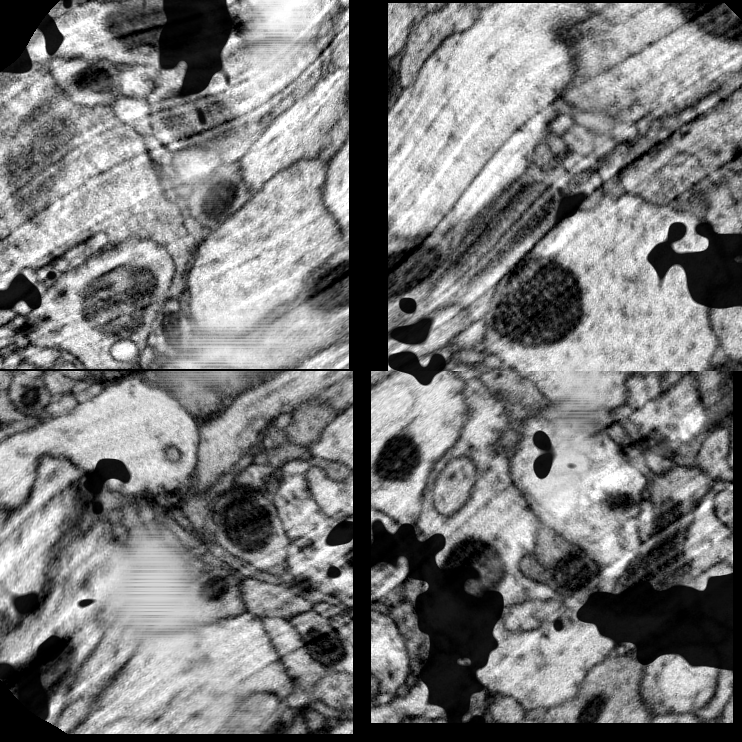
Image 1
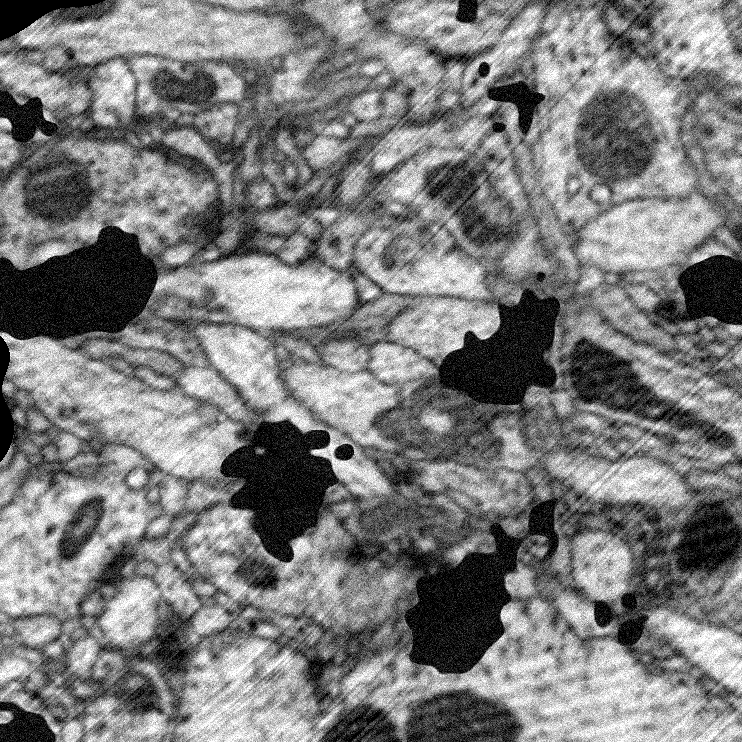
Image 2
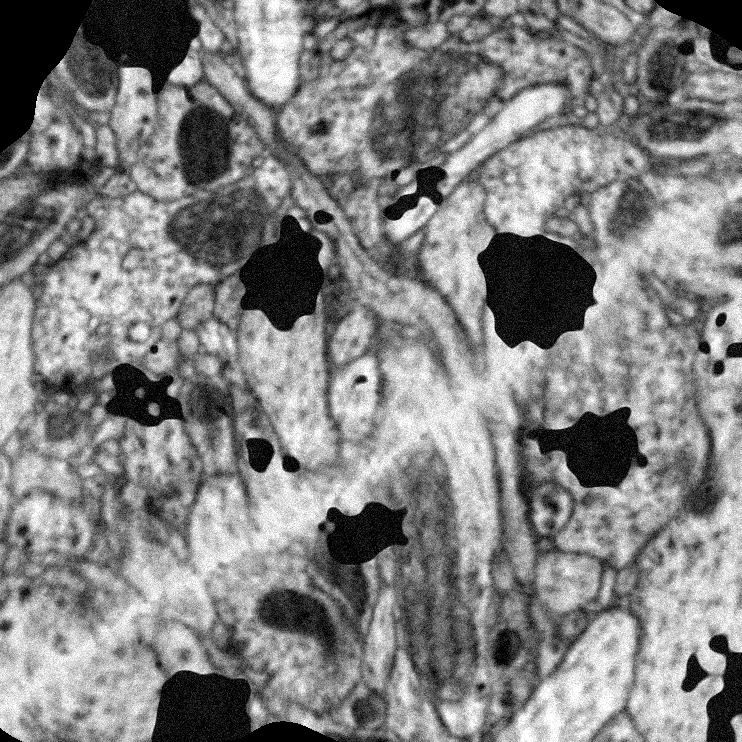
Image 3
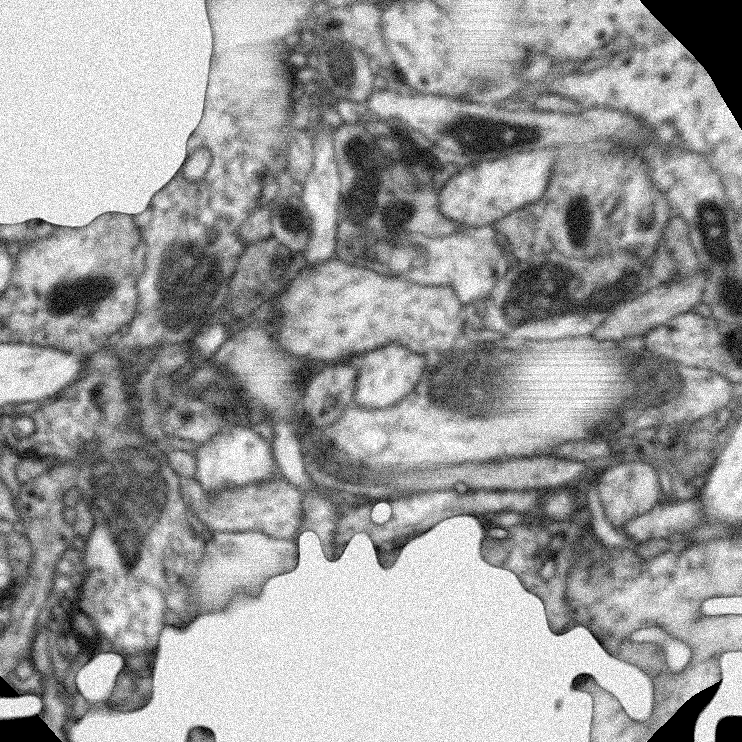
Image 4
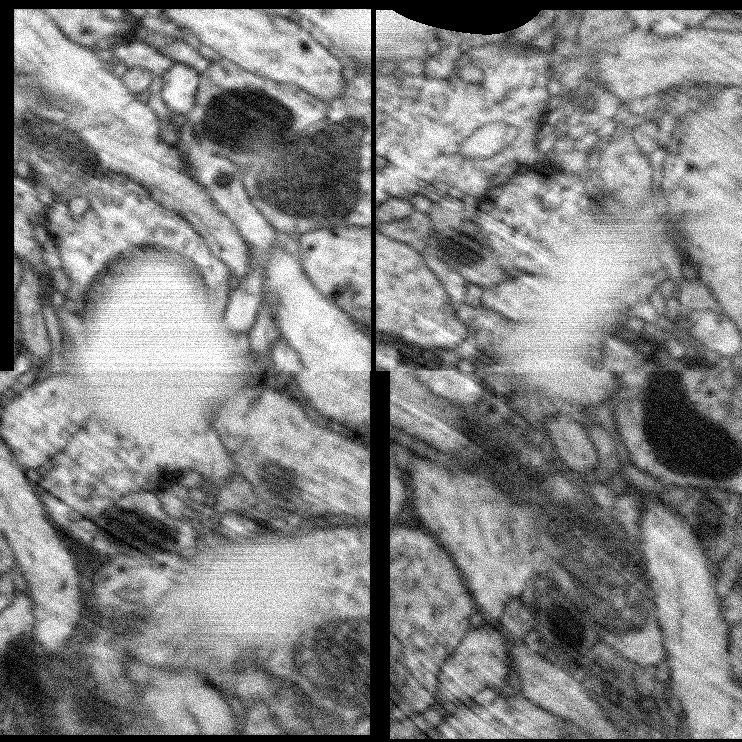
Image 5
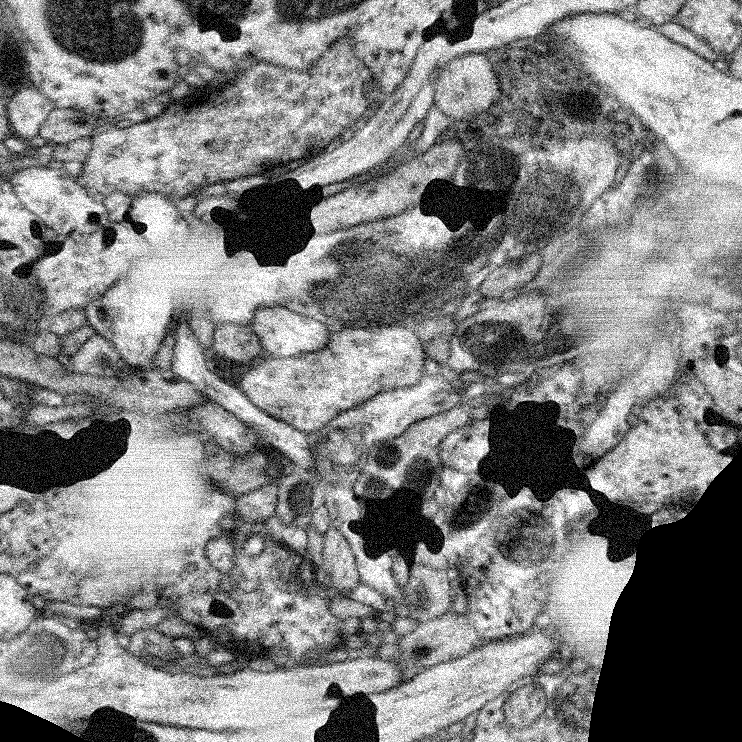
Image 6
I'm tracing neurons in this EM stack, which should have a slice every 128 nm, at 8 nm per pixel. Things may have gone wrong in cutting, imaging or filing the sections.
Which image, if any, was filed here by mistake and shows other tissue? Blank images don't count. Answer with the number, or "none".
1

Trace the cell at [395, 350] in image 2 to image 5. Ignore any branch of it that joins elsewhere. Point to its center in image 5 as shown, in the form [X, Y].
[446, 377]

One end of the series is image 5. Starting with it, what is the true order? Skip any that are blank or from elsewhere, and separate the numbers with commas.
5, 3, 4, 6, 2

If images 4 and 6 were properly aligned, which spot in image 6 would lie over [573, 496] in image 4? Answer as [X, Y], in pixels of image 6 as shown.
[414, 111]

